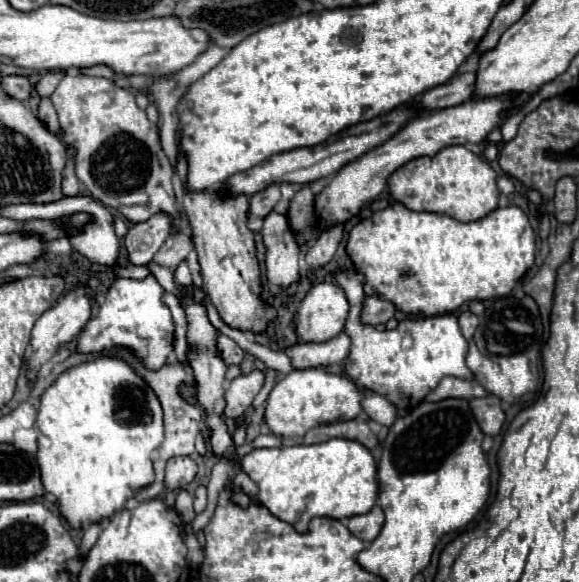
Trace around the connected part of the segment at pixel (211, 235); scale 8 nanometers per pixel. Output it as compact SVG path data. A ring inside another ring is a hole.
M183 190L183 210L189 216L191 232L193 232L193 244L199 254L201 264L201 276L203 276L203 288L207 292L207 298L217 308L221 320L229 328L237 328L243 332L255 332L263 334L267 330L267 324L275 320L275 308L269 306L261 298L261 270L255 256L255 234L247 228L247 212L249 212L249 200L247 196L235 196L235 198L223 198L219 192L189 192Z

